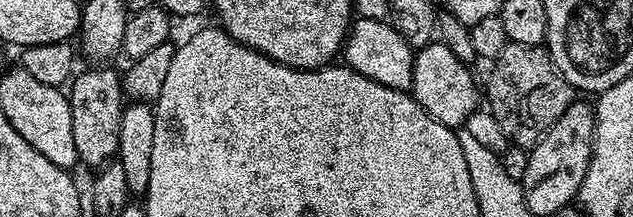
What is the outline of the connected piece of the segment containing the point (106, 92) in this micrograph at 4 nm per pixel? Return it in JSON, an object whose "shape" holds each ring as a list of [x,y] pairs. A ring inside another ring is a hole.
{"shape":[[[86,67],[69,82],[68,96],[72,111],[72,139],[76,142],[76,155],[84,166],[109,165],[118,156],[120,119],[124,108],[122,78],[119,70],[110,67]]]}

